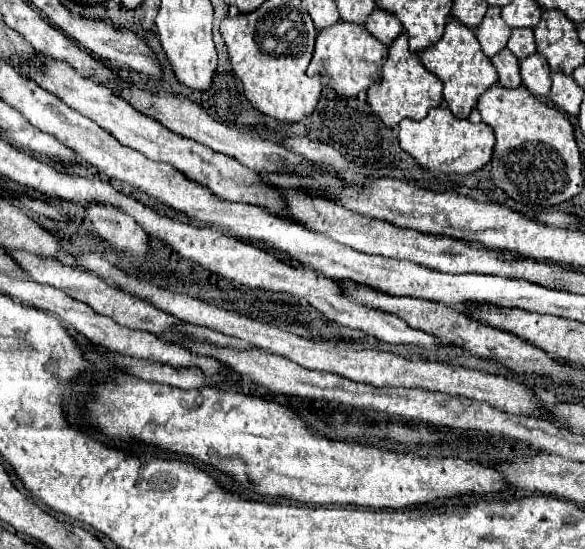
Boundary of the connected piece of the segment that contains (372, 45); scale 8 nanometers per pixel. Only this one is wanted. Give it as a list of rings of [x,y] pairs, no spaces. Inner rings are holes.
[[[342,19],[334,23],[334,27],[326,27],[326,31],[318,31],[314,57],[308,65],[310,73],[318,73],[326,77],[328,85],[344,97],[356,97],[362,89],[368,89],[372,83],[380,79],[382,65],[388,59],[388,47],[382,47],[378,39],[374,39],[366,27],[358,27],[358,23],[344,23]]]

